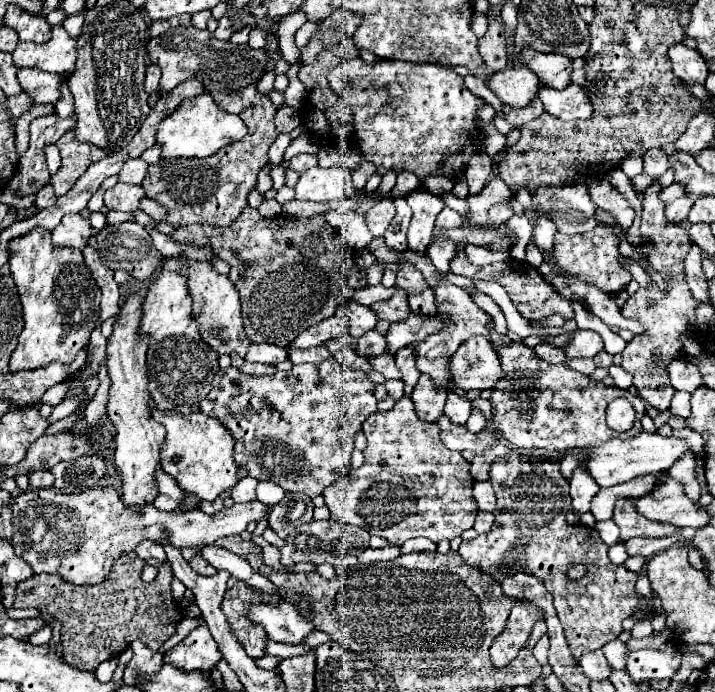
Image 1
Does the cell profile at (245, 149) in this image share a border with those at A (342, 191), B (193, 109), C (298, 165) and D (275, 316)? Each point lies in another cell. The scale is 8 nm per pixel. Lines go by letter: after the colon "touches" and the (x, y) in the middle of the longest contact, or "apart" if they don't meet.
A: apart
B: touches (226, 144)
C: apart
D: touches (209, 225)

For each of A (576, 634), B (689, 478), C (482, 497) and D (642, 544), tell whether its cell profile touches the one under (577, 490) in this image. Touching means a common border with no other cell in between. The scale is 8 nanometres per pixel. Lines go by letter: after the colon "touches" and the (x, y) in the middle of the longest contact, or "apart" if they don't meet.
A: touches (569, 494)
B: apart
C: apart
D: apart

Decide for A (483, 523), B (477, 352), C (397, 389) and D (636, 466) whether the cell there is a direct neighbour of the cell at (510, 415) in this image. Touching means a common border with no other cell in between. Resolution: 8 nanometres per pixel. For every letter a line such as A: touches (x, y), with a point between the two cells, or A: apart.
A: apart
B: touches (499, 362)
C: apart
D: touches (602, 443)

